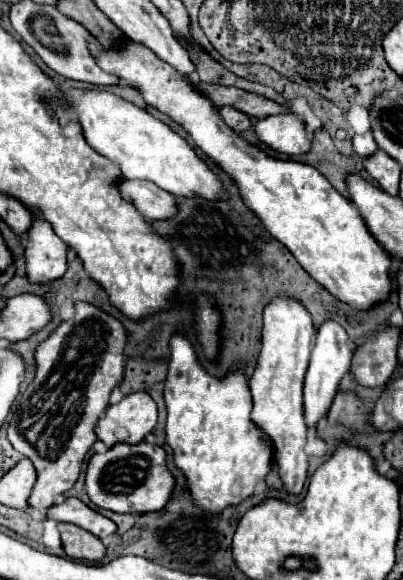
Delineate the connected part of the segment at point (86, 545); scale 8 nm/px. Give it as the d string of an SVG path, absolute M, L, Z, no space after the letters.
M59 523L59 533L61 533L61 541L67 557L83 559L83 561L101 561L105 557L103 541L83 531L81 527Z

